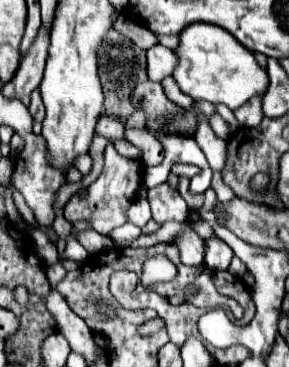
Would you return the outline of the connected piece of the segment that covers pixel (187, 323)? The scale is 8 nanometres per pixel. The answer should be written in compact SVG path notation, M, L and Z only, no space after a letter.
M149 294L149 296L151 296L151 304L147 304L147 306L155 308L157 314L165 320L167 334L169 334L169 340L173 344L177 344L181 348L189 336L199 338L197 320L203 314L201 308L197 308L189 302L185 302L181 306L173 306L163 296L157 296L157 294Z

